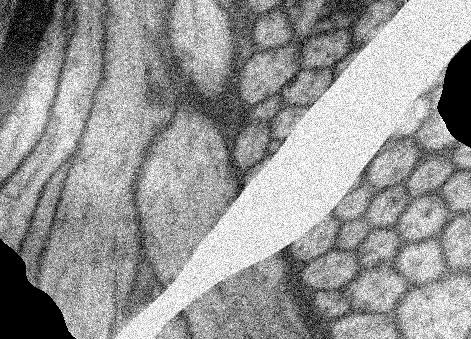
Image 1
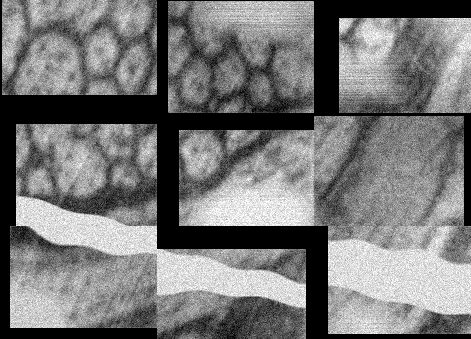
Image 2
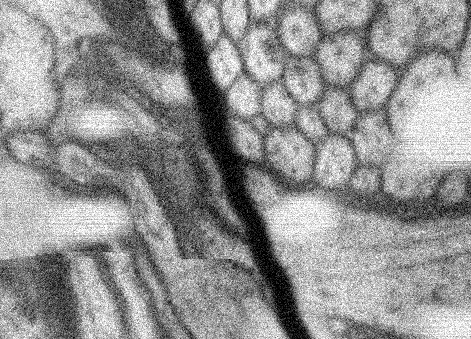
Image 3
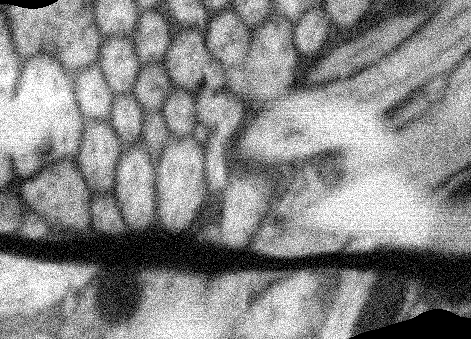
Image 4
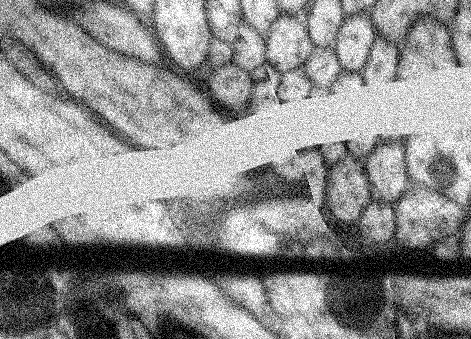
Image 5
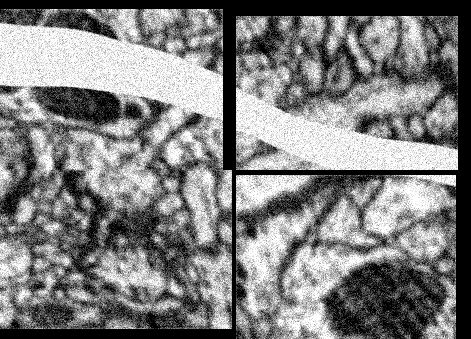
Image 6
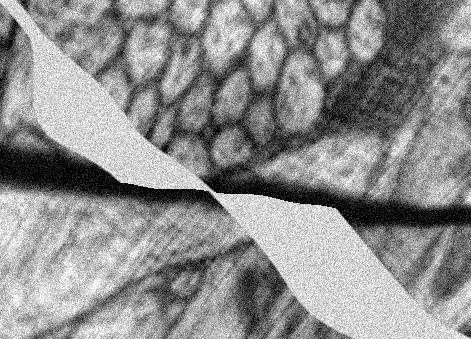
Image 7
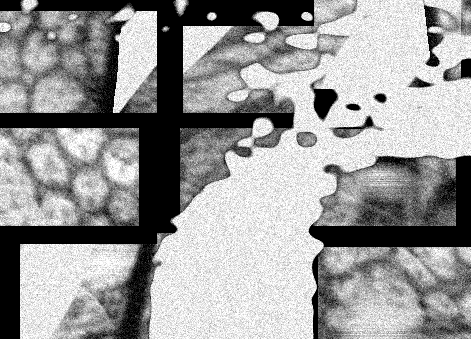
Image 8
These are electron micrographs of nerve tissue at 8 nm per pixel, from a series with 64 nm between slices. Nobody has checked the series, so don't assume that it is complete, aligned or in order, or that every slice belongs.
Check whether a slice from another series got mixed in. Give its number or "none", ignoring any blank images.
6

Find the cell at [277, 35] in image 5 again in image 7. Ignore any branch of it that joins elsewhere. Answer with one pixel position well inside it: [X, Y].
[228, 28]

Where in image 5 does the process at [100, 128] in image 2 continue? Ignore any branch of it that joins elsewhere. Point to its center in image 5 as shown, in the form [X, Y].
[386, 168]

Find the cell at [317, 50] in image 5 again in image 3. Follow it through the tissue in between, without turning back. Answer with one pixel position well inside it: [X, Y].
[302, 79]

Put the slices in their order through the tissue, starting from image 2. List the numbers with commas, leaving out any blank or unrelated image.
2, 7, 3, 1, 8, 4, 5

